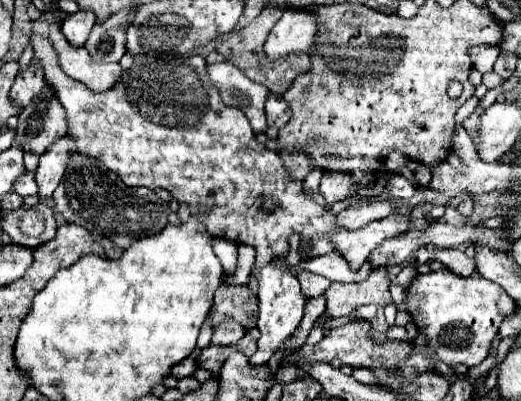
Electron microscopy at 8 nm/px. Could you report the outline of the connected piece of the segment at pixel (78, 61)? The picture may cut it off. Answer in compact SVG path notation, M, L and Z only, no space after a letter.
M59 22L49 24L49 42L53 44L53 48L59 56L59 64L63 68L63 72L67 76L83 82L89 90L105 92L119 80L119 76L121 76L119 64L99 64L91 58L87 48L69 44L65 34L61 32Z

